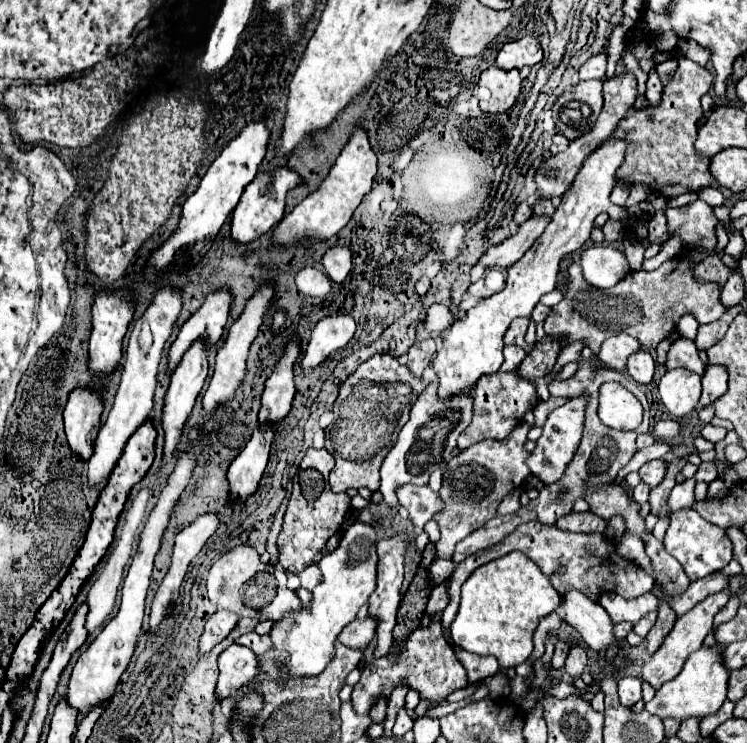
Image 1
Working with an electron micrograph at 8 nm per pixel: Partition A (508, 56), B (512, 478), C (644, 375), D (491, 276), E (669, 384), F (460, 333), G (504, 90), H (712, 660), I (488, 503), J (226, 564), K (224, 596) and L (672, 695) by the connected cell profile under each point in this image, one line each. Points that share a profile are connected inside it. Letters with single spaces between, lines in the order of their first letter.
A
B I
C
D
E
F
G
H L
J K

